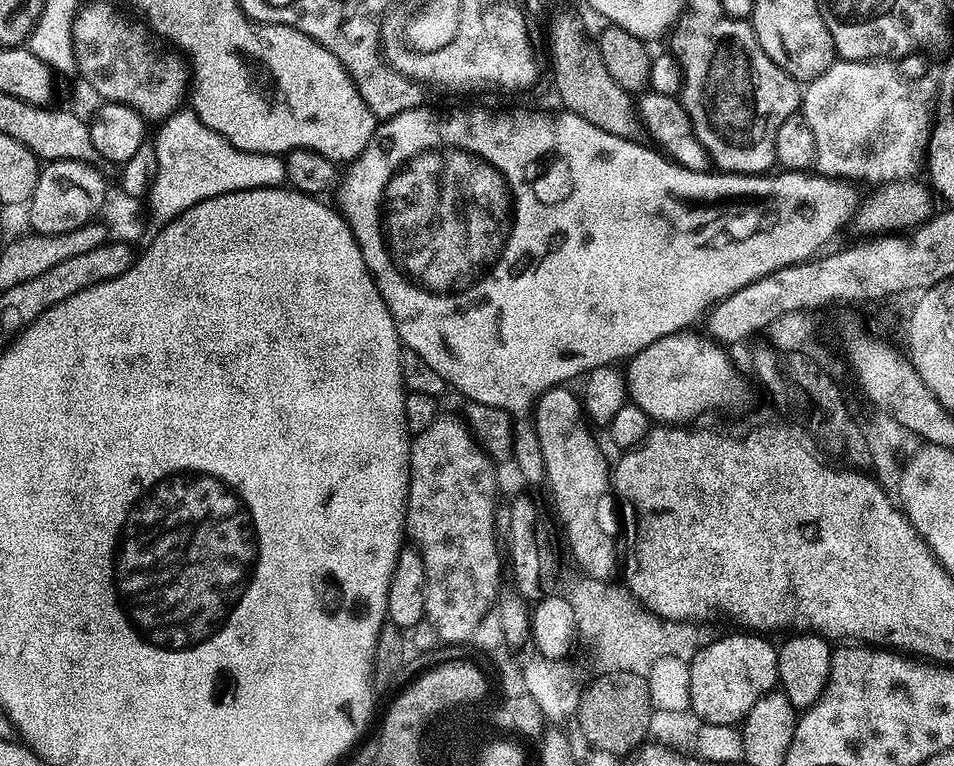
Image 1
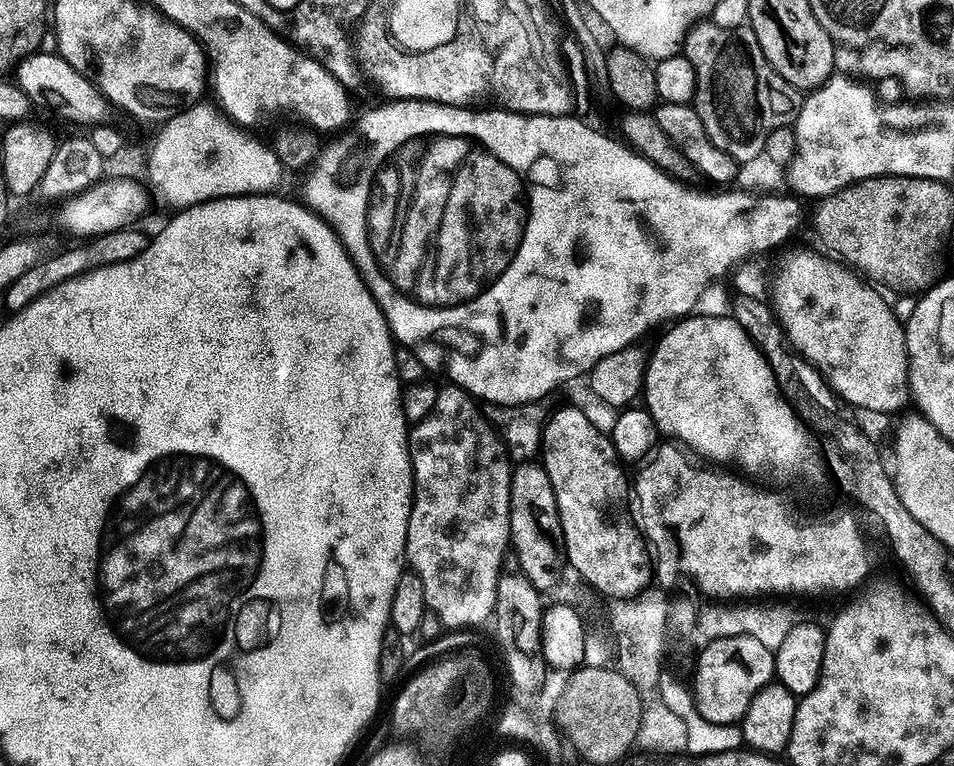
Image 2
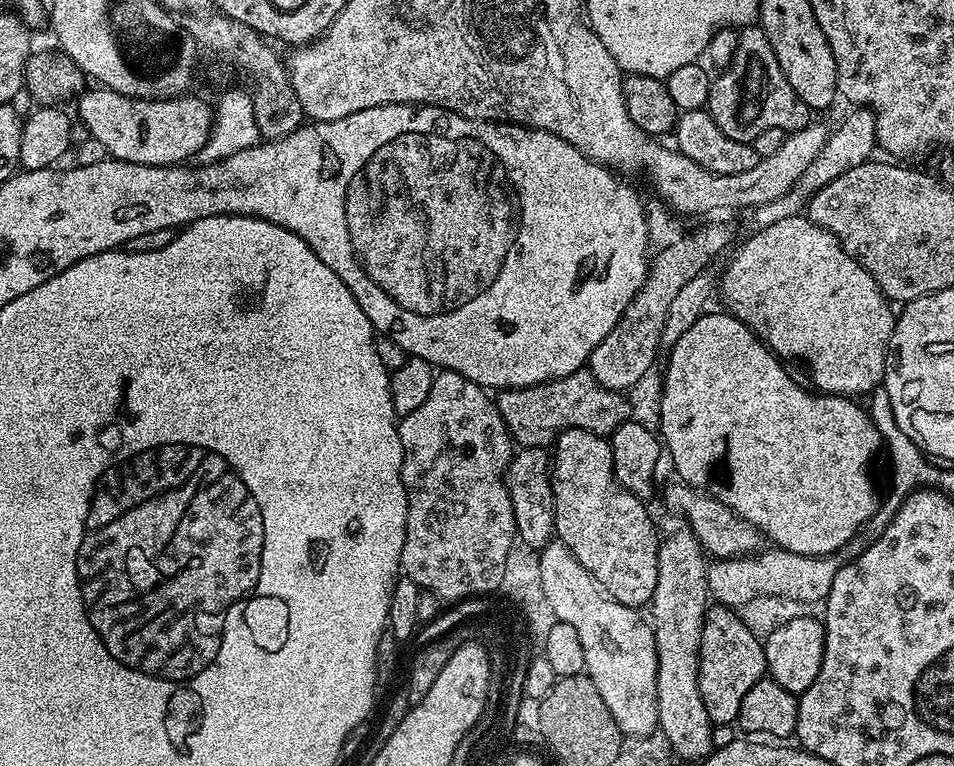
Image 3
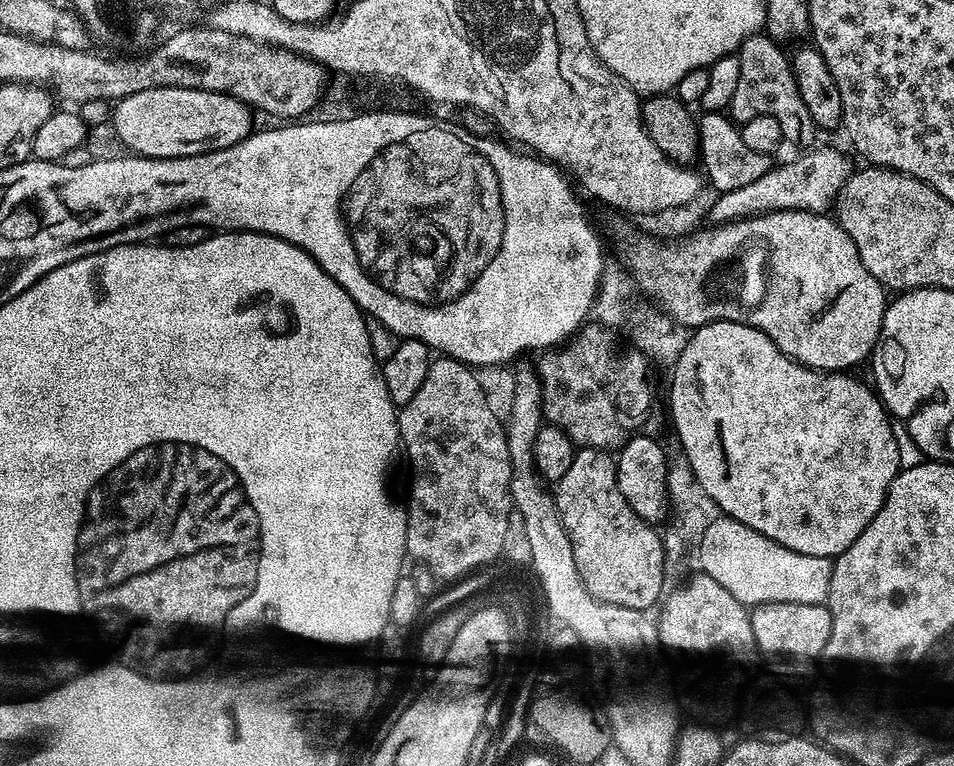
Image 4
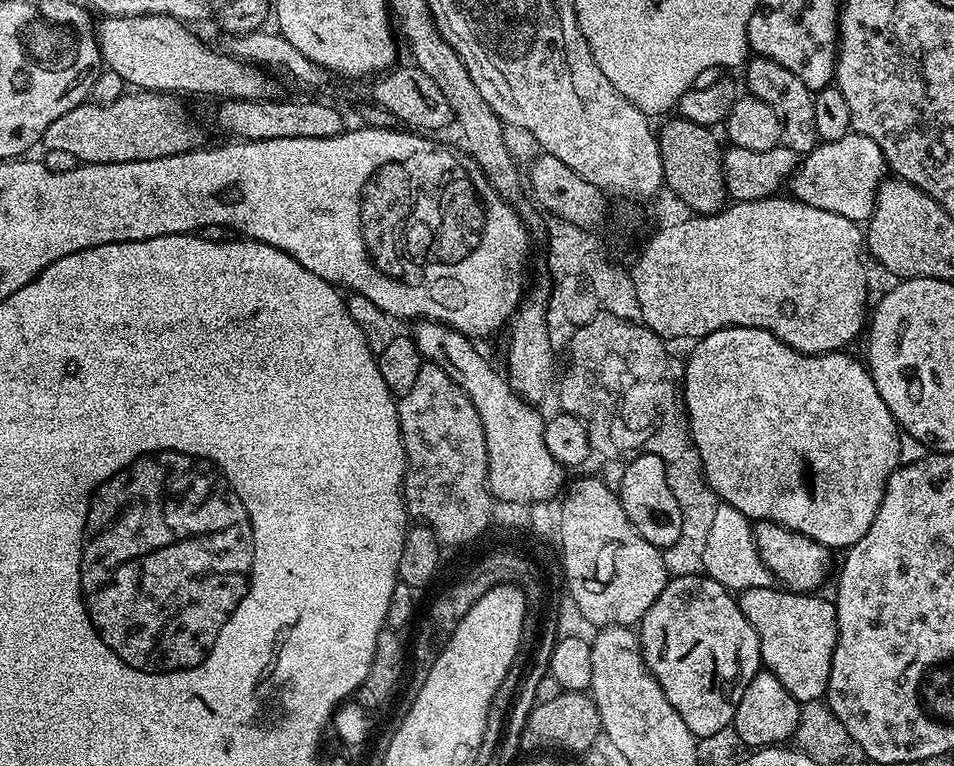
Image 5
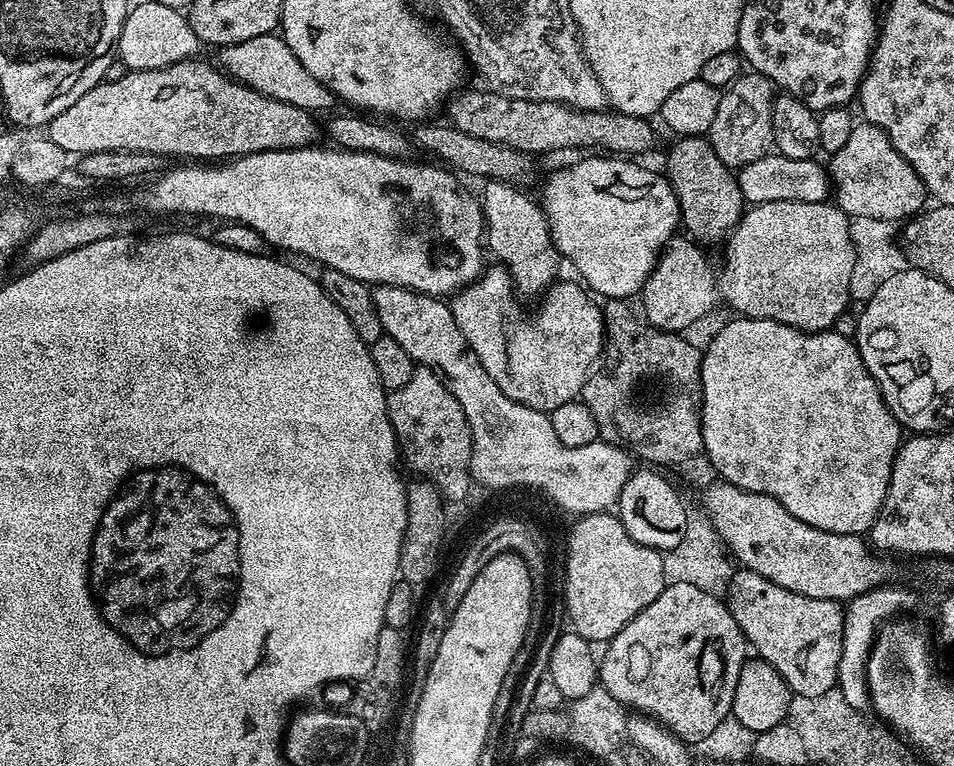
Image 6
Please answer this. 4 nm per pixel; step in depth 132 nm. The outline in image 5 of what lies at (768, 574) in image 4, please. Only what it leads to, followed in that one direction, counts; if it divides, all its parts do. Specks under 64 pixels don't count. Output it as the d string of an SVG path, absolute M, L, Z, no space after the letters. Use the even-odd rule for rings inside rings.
M724 501L717 503L714 516L708 521L703 566L705 575L732 592L766 588L774 578L769 568L761 561L751 521L740 510L735 510L734 506Z

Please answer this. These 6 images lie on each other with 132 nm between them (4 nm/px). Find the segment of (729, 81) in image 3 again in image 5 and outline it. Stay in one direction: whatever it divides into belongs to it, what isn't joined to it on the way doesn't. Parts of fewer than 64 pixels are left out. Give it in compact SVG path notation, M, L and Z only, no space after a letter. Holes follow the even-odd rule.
M753 55L747 61L747 68L747 91L762 102L766 102L766 106L770 106L770 110L774 110L780 127L780 144L798 154L807 154L815 150L818 137L814 130L813 89L807 88L798 77L790 74L790 70L786 70L786 66L778 66L778 62L765 56Z

